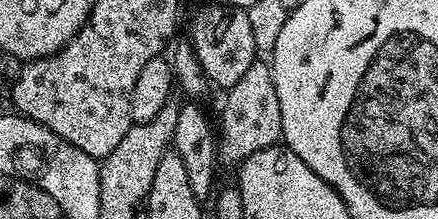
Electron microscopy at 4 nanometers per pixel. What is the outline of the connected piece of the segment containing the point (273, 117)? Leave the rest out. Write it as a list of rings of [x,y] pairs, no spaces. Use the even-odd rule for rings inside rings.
[[[256,59],[234,82],[232,88],[227,89],[224,100],[224,113],[218,116],[218,156],[232,166],[239,166],[250,154],[258,154],[258,150],[273,148],[281,143],[282,110],[278,106],[278,90],[274,90],[271,63],[263,59]]]

